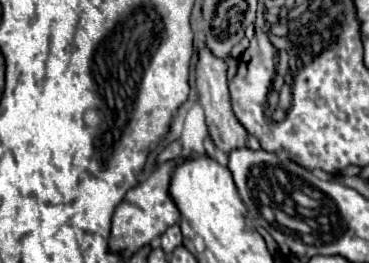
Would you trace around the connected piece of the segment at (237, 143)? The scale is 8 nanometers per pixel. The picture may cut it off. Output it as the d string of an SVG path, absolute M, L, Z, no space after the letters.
M205 46L203 50L199 50L199 62L197 62L197 72L195 72L195 86L197 86L197 94L199 94L199 104L205 110L205 120L207 120L207 128L209 134L215 142L217 148L221 148L225 154L229 154L233 148L241 148L247 142L247 132L245 128L239 124L239 120L233 116L233 108L231 108L231 100L229 100L229 86L227 86L227 60L221 60L217 56L213 56L213 52L209 52L209 48Z

